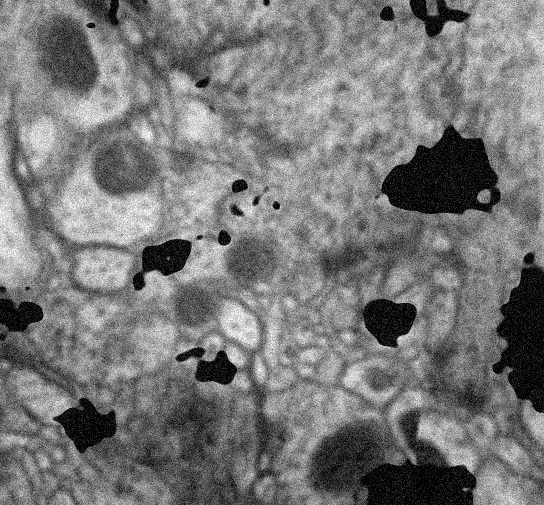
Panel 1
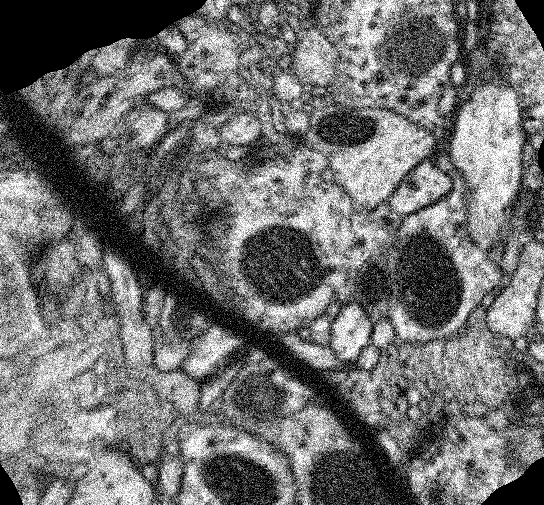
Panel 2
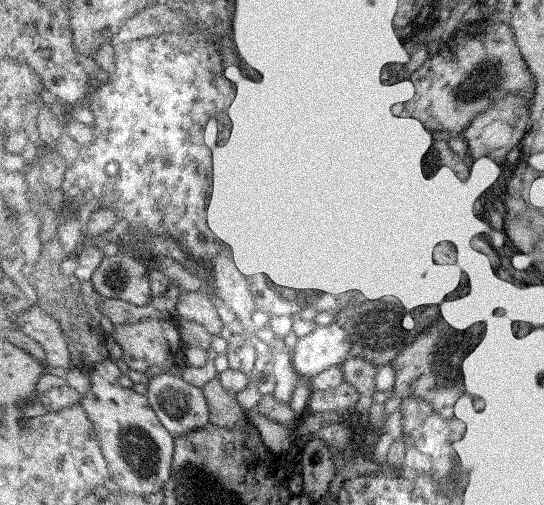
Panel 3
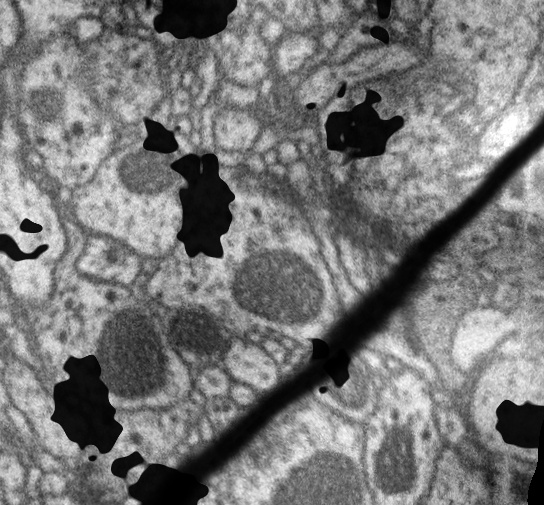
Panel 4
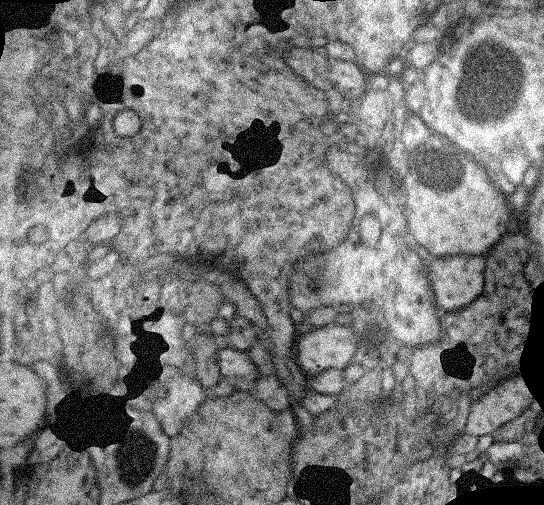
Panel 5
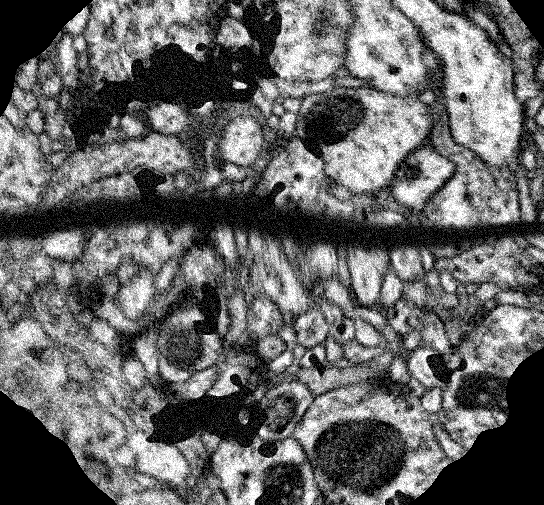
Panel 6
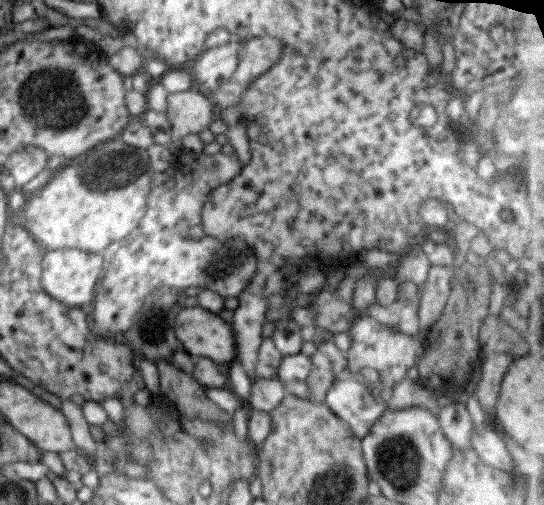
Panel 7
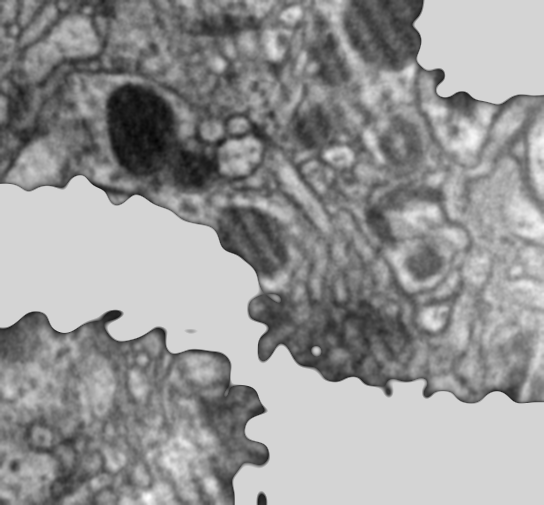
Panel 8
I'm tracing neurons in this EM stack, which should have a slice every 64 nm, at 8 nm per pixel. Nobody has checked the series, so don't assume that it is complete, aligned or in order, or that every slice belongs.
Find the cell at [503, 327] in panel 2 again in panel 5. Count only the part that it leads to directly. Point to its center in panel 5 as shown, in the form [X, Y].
[507, 402]

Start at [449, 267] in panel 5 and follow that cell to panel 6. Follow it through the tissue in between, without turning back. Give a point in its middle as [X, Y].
[427, 169]

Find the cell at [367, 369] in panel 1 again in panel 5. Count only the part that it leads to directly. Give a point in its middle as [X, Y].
[186, 397]

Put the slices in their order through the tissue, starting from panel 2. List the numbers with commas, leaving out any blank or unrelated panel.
2, 8, 4, 6, 3, 1, 7, 5

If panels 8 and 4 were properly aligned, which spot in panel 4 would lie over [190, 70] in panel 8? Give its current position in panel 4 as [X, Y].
[186, 438]

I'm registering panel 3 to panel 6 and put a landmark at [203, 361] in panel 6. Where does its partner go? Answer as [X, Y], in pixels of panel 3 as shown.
[128, 296]

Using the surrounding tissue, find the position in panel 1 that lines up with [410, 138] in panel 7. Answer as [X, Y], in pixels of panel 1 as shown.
[420, 120]

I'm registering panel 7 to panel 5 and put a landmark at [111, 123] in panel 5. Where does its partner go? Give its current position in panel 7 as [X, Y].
[438, 115]

